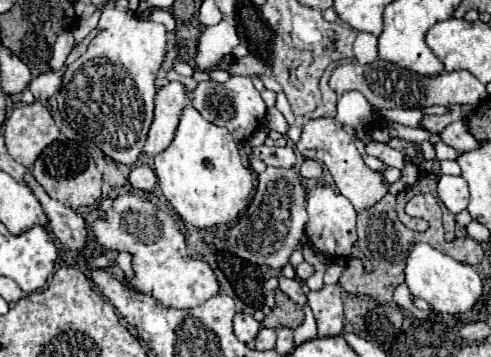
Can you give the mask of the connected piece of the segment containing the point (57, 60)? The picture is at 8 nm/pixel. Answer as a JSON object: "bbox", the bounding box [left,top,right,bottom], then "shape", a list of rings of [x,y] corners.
{"bbox":[50,31,74,71],"shape":[[[62,31],[58,37],[56,37],[56,43],[54,43],[54,53],[52,53],[52,61],[50,61],[50,69],[56,71],[64,65],[68,53],[72,51],[74,47],[74,37],[70,31]]]}

